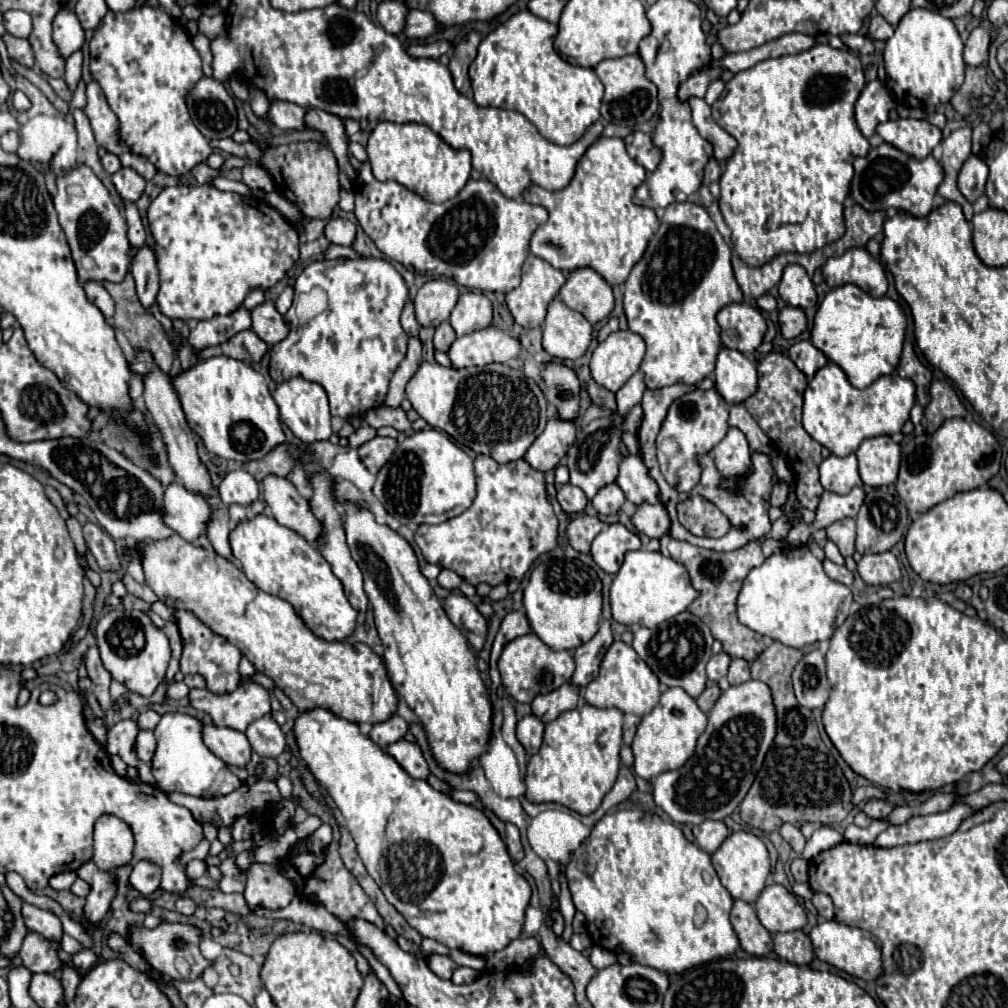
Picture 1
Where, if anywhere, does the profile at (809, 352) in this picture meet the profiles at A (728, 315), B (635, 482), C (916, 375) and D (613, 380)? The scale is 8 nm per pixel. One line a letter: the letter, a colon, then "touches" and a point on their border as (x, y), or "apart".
A: apart
B: apart
C: apart
D: apart

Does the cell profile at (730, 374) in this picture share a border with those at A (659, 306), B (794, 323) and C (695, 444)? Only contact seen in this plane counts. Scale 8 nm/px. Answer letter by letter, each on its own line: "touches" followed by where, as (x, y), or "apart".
A: touches (716, 357)
B: apart
C: touches (721, 396)

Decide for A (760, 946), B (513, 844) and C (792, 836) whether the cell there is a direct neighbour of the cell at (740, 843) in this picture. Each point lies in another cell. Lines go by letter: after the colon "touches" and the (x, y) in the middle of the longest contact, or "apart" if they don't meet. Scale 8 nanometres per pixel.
A: touches (744, 900)
B: apart
C: apart

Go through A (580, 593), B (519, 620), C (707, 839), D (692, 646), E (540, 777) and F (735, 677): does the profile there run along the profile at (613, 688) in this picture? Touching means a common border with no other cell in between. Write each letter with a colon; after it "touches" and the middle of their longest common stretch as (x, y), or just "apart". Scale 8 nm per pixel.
A: apart
B: apart
C: apart
D: touches (647, 665)
E: touches (604, 707)
F: apart

